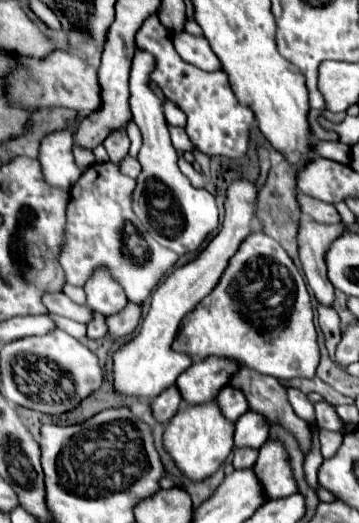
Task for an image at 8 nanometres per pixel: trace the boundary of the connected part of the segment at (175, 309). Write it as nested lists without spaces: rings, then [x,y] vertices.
[[[240,178],[228,186],[226,202],[224,202],[226,214],[224,214],[220,232],[200,252],[198,258],[194,258],[192,262],[188,262],[182,268],[176,268],[158,286],[158,290],[152,294],[152,304],[150,304],[148,316],[142,320],[138,336],[114,354],[114,386],[118,392],[154,398],[160,392],[164,392],[166,388],[170,388],[176,382],[176,378],[186,368],[190,368],[192,358],[172,350],[176,330],[180,326],[180,320],[188,312],[192,312],[206,294],[210,294],[214,290],[214,284],[218,284],[218,280],[222,278],[222,272],[226,270],[226,264],[230,262],[230,258],[240,248],[240,244],[250,234],[250,220],[254,218],[256,202],[258,202],[258,194],[256,194],[256,186],[252,182]]]

